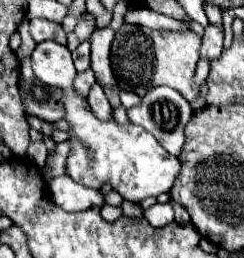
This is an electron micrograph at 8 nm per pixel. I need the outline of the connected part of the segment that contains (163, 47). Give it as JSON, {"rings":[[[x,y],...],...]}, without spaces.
{"rings":[[[124,23],[120,31],[116,31],[112,43],[112,71],[118,87],[144,97],[150,89],[166,85],[176,89],[188,103],[196,101],[200,97],[200,89],[194,85],[194,71],[198,63],[200,43],[202,39],[194,31],[170,33]]]}

